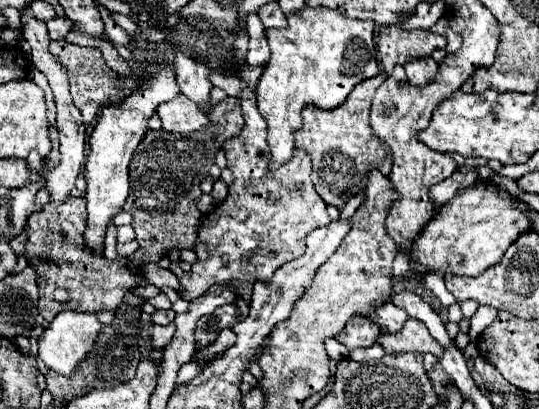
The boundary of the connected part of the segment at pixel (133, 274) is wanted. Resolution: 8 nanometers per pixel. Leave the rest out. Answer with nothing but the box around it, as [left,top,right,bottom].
[25,197,179,321]

